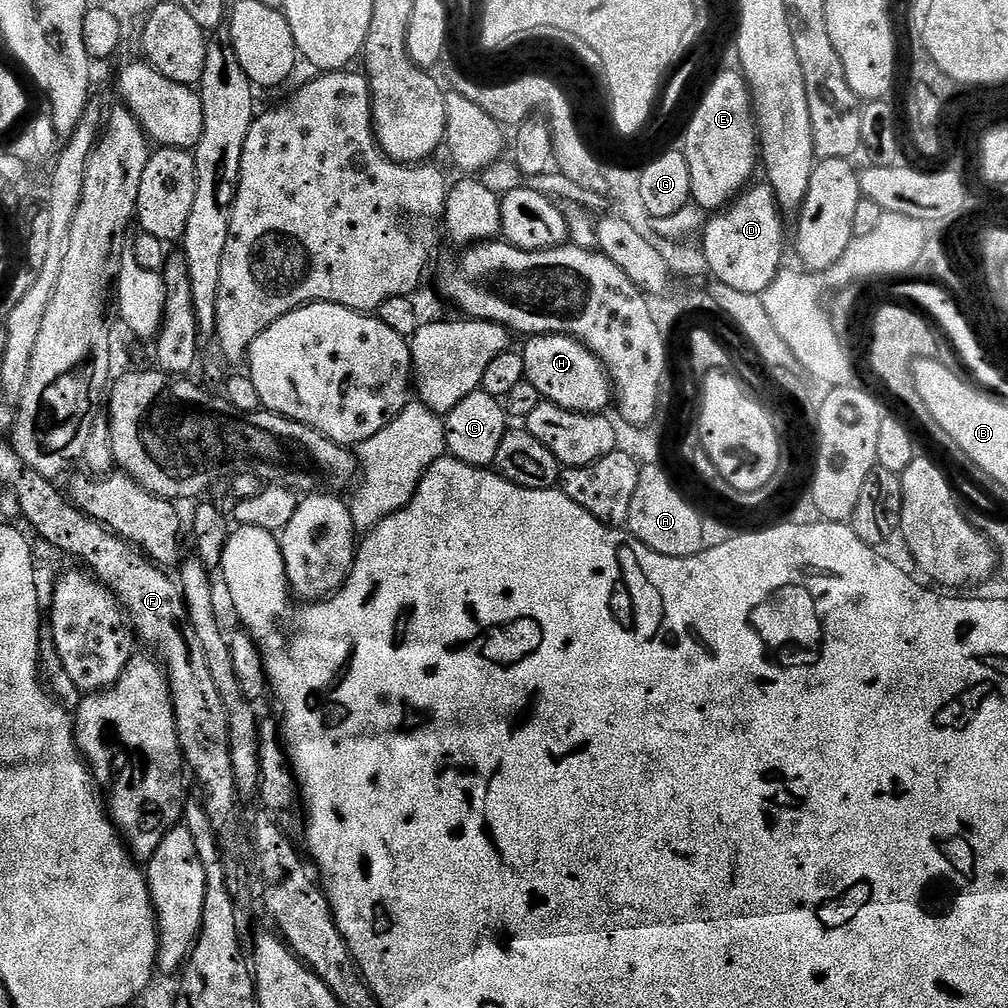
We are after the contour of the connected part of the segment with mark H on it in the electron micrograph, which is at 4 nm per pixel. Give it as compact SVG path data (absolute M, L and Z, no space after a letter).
M545 334L533 336L527 341L528 345L522 348L524 357L524 378L534 382L538 394L547 403L557 404L566 410L575 412L595 412L597 414L607 413L614 400L612 381L608 379L603 364L584 344L579 344L572 336L561 336L559 334Z

